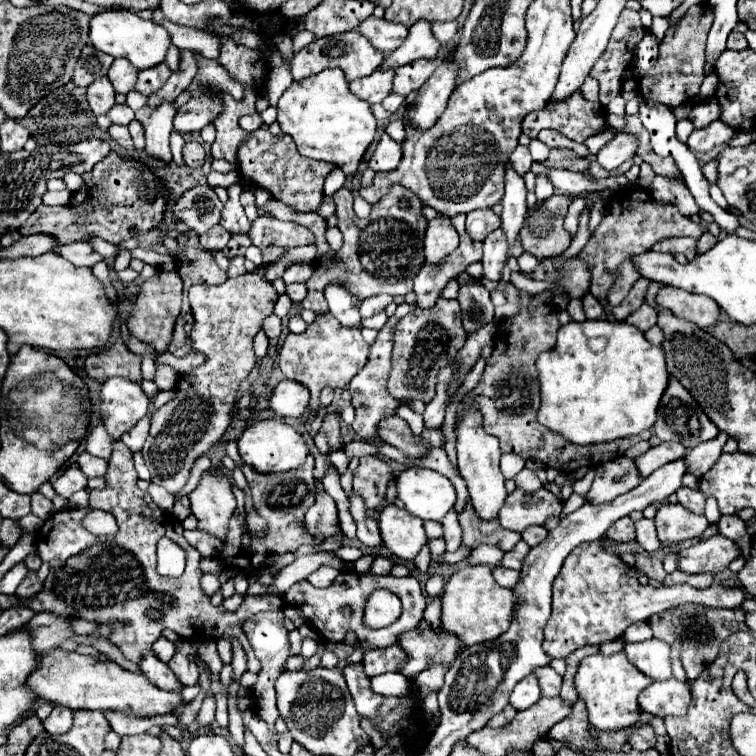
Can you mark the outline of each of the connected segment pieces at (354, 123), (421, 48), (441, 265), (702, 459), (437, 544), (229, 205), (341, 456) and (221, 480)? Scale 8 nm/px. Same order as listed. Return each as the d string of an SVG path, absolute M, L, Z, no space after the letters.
M330 68L304 80L292 82L278 100L278 124L292 136L302 156L336 164L346 176L356 174L358 164L374 142L378 124L370 104L350 92L350 84L340 68Z
M418 20L414 26L410 26L410 34L404 40L404 44L386 56L382 70L406 66L418 58L436 58L438 52L440 52L440 42L434 38L430 22Z
M466 214L452 218L452 224L456 226L456 230L460 234L460 246L452 254L444 256L438 264L426 262L422 266L422 270L418 272L418 276L414 280L414 292L418 296L418 302L416 302L418 308L434 306L450 280L458 278L466 270L468 264L482 260L482 242L474 242L466 234L464 220L466 220Z
M720 432L720 436L716 436L716 440L708 440L704 444L698 444L696 448L692 448L684 460L686 472L694 474L696 478L702 478L718 462L726 440L728 440L728 434Z
M440 538L440 540L430 540L428 542L428 548L430 548L430 552L432 552L432 566L436 566L436 564L442 564L442 554L446 552L446 546L444 546L444 538Z
M234 184L228 188L228 194L230 194L230 200L224 204L224 210L222 210L222 220L220 220L220 226L226 228L228 232L236 234L236 232L242 232L246 234L248 228L250 228L250 220L246 218L244 210L242 210L242 204L238 200L242 192L242 186L240 184Z
M336 450L330 454L330 460L335 465L340 474L343 474L350 463L343 450Z
M218 470L216 474L202 474L198 488L188 494L192 514L198 518L198 528L222 542L228 536L228 522L236 510L230 486L230 478Z

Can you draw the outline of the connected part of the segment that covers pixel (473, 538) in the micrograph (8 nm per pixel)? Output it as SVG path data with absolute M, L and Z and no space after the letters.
M470 504L458 516L458 522L462 526L462 542L470 548L476 548L480 544L494 544L502 550L512 550L520 542L518 532L502 528L498 520L492 520L492 522L480 520L476 512L470 508Z

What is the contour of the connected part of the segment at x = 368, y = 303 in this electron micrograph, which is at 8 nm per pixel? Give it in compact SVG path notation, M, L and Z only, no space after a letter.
M378 294L378 296L372 296L372 298L366 298L362 302L362 308L360 308L360 314L366 318L366 316L374 316L382 310L386 310L388 304L392 304L394 298L388 296L388 294Z

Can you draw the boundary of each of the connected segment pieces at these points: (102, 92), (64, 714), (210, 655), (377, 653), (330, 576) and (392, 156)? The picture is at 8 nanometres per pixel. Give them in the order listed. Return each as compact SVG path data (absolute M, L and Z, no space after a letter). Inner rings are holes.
M104 76L104 78L100 78L100 80L96 80L94 84L88 86L88 96L86 98L88 98L88 104L90 104L92 112L96 116L100 116L100 114L108 114L108 110L116 104L114 96L116 96L116 92L114 92L110 80Z
M54 706L50 716L42 722L44 730L48 734L64 734L70 730L72 726L72 710L64 708L64 706Z
M203 641L197 650L198 655L214 672L222 670L222 660L218 656L217 646L215 641Z
M392 644L388 648L378 648L378 650L370 650L364 660L364 672L372 678L384 672L396 672L396 668L404 664L404 652L402 648L398 648L398 644Z
M318 568L316 572L312 572L306 580L312 584L312 586L328 586L336 576L336 568Z
M384 136L380 144L376 146L374 158L372 158L372 168L378 170L394 170L402 158L402 146L394 142L390 136Z

